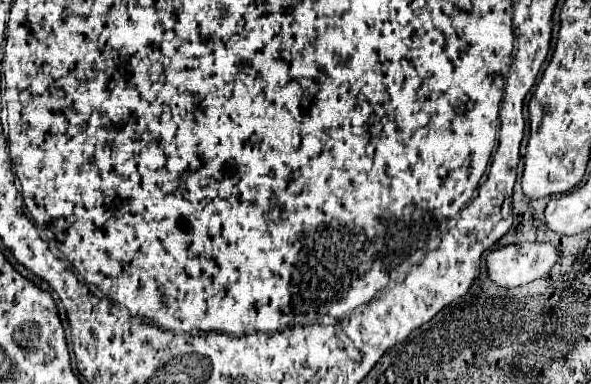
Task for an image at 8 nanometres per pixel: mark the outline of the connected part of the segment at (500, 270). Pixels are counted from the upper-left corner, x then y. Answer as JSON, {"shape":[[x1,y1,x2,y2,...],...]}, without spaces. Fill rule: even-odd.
{"shape":[[552,243,506,245,488,253,488,273,500,287,520,287,548,275,558,259,560,251]]}

